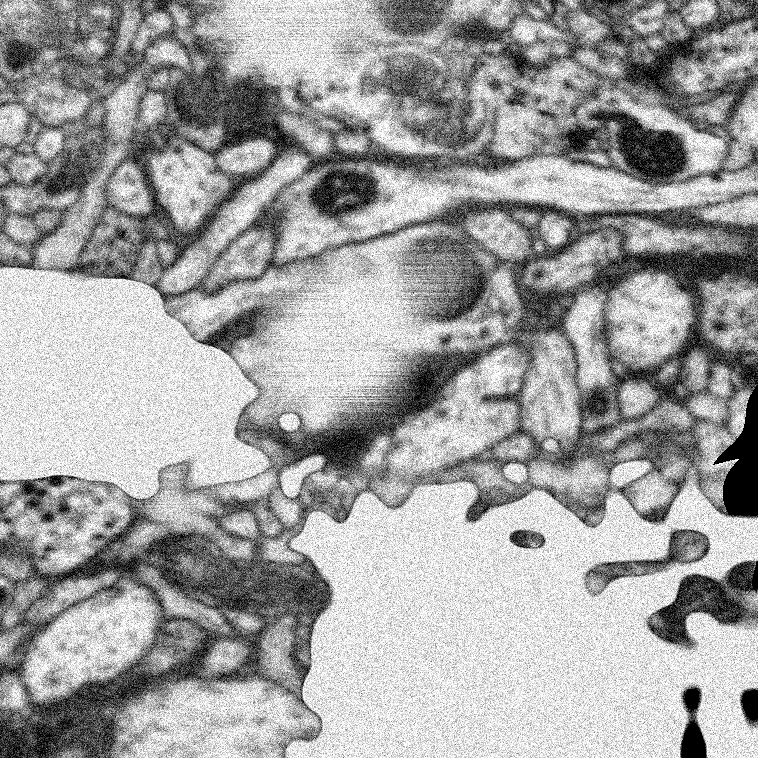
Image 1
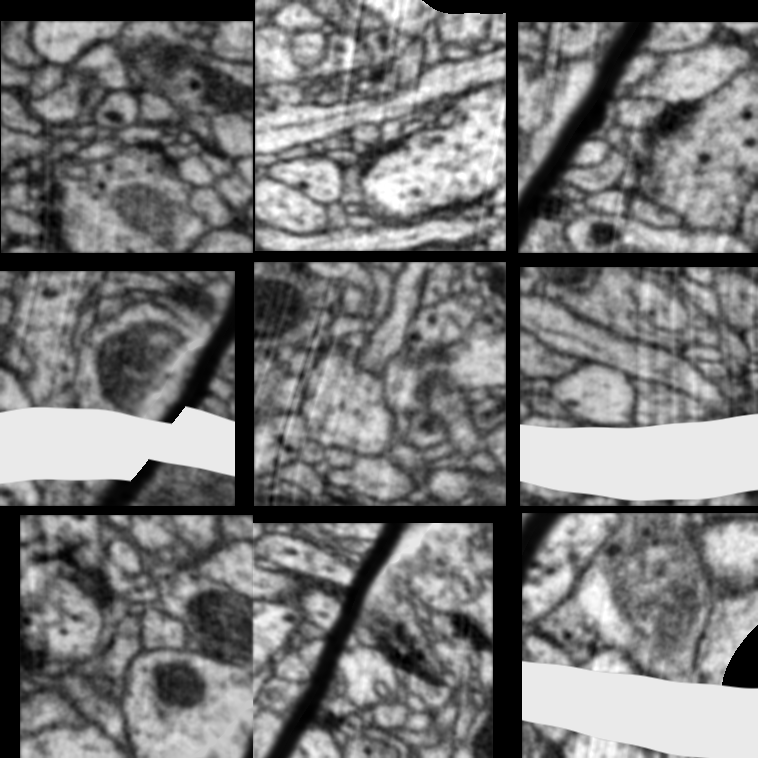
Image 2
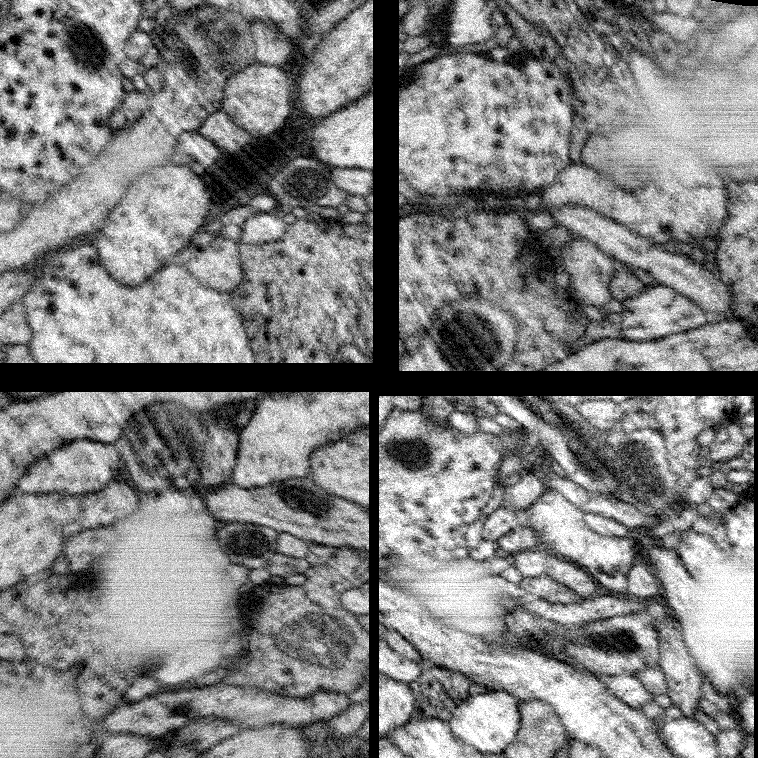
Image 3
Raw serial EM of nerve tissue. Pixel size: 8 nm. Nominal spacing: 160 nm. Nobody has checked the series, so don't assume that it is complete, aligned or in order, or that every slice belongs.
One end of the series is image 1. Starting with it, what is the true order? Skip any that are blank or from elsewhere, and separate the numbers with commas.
1, 3, 2

